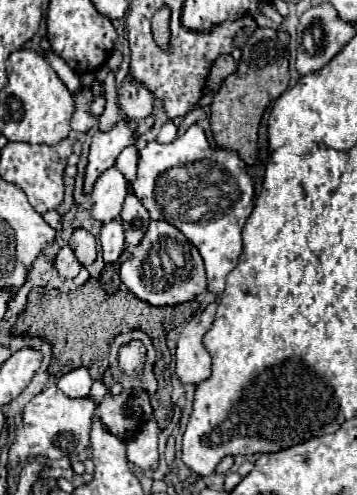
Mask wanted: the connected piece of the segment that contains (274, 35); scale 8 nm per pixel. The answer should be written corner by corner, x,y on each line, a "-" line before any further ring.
257,27
243,45
239,67
225,79
225,85
211,103
211,131
223,149
237,149
245,165
257,159
257,131
269,103
289,87
289,35
285,31

